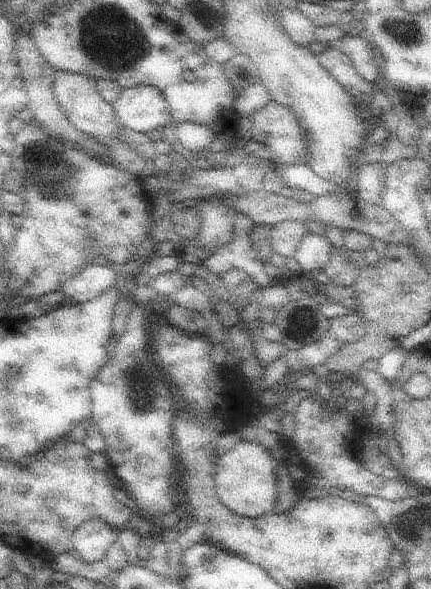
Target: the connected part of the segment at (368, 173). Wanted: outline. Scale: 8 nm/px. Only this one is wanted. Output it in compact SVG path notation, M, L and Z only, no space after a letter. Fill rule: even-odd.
M384 161L364 164L360 180L355 187L356 196L369 205L384 207L383 189L385 189L387 170L388 163Z

